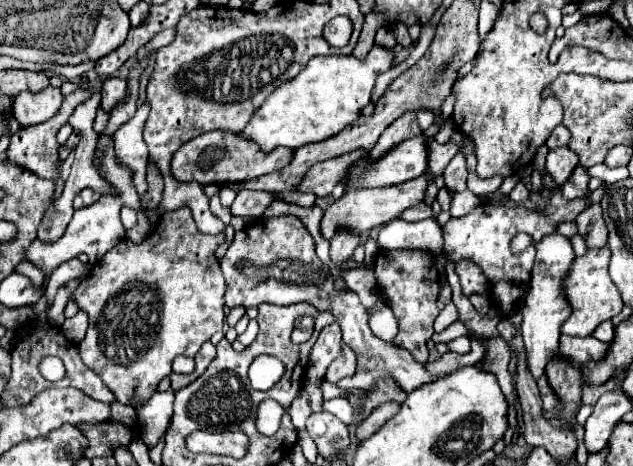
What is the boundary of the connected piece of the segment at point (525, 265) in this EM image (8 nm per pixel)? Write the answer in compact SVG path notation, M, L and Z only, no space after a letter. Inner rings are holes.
M548 175L542 177L542 185L544 187L550 185L556 191L556 195L550 201L544 201L540 193L534 193L534 201L544 207L544 215L526 211L522 207L510 209L510 207L496 207L492 203L482 203L464 217L452 217L442 227L443 253L454 263L458 263L462 259L470 259L478 267L482 267L482 271L484 271L484 275L492 287L492 295L498 299L496 303L504 313L512 313L518 307L522 295L526 293L526 287L530 281L530 271L532 271L532 261L534 261L534 253L536 253L534 243L540 241L544 235L554 233L556 225L560 221L574 221L576 215L588 207L586 197L580 201L564 201L560 197L560 187L556 187L552 183L552 177L548 177ZM518 233L528 233L532 237L532 245L526 251L522 251L520 255L512 255L510 241Z

